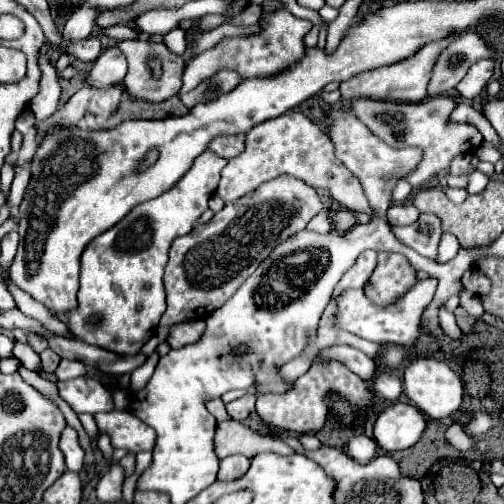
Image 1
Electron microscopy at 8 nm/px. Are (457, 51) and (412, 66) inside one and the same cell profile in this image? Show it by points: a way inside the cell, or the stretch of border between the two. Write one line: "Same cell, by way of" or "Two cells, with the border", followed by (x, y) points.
Two cells, with the border (428, 96), (428, 86), (437, 59), (441, 56), (442, 50), (445, 50), (446, 46), (451, 45), (453, 41), (456, 41), (461, 33)

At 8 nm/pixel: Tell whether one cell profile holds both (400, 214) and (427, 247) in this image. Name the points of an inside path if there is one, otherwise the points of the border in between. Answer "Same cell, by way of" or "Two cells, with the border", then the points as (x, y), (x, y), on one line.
Two cells, with the border (389, 223), (400, 226), (412, 225), (415, 221), (417, 221), (420, 214)

